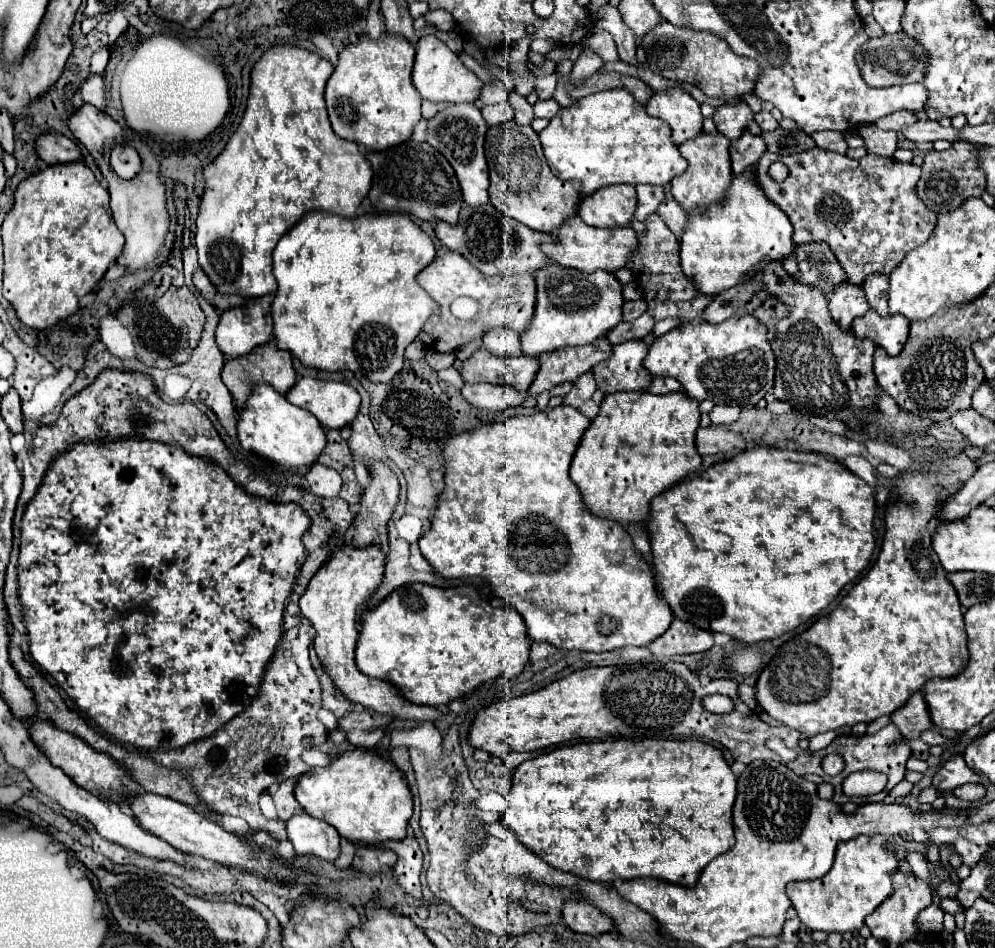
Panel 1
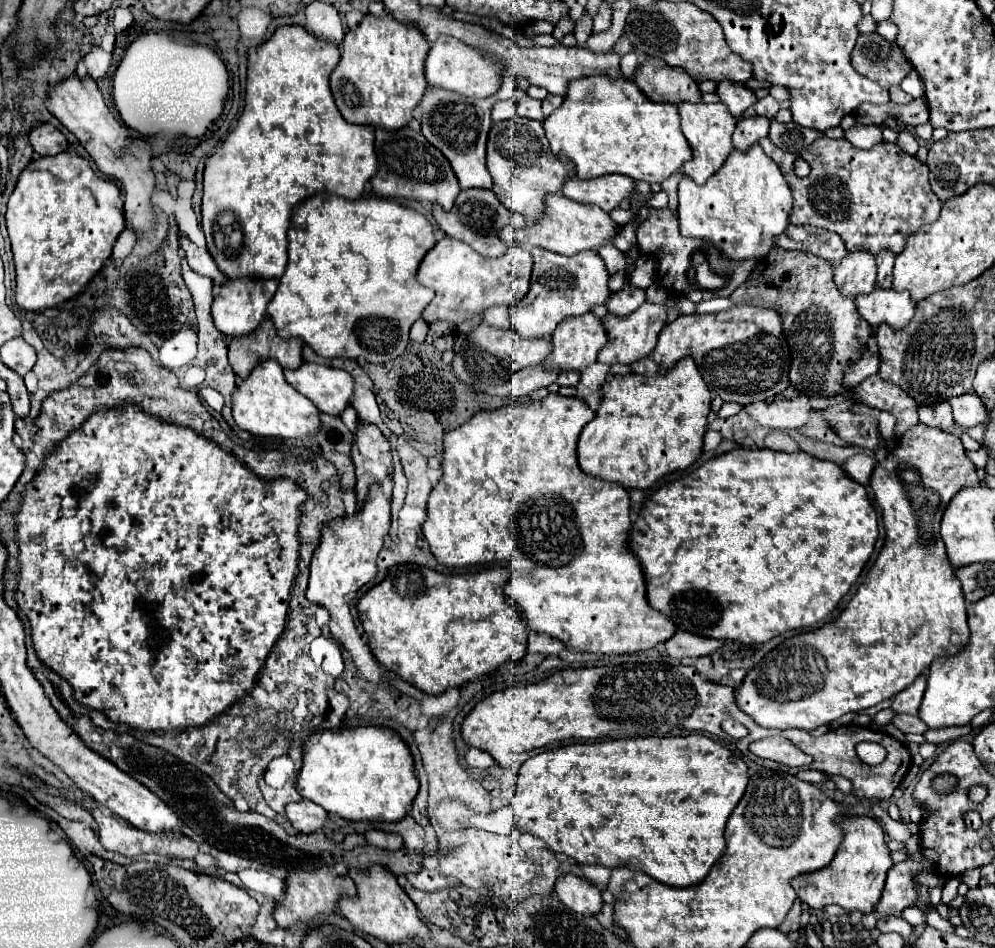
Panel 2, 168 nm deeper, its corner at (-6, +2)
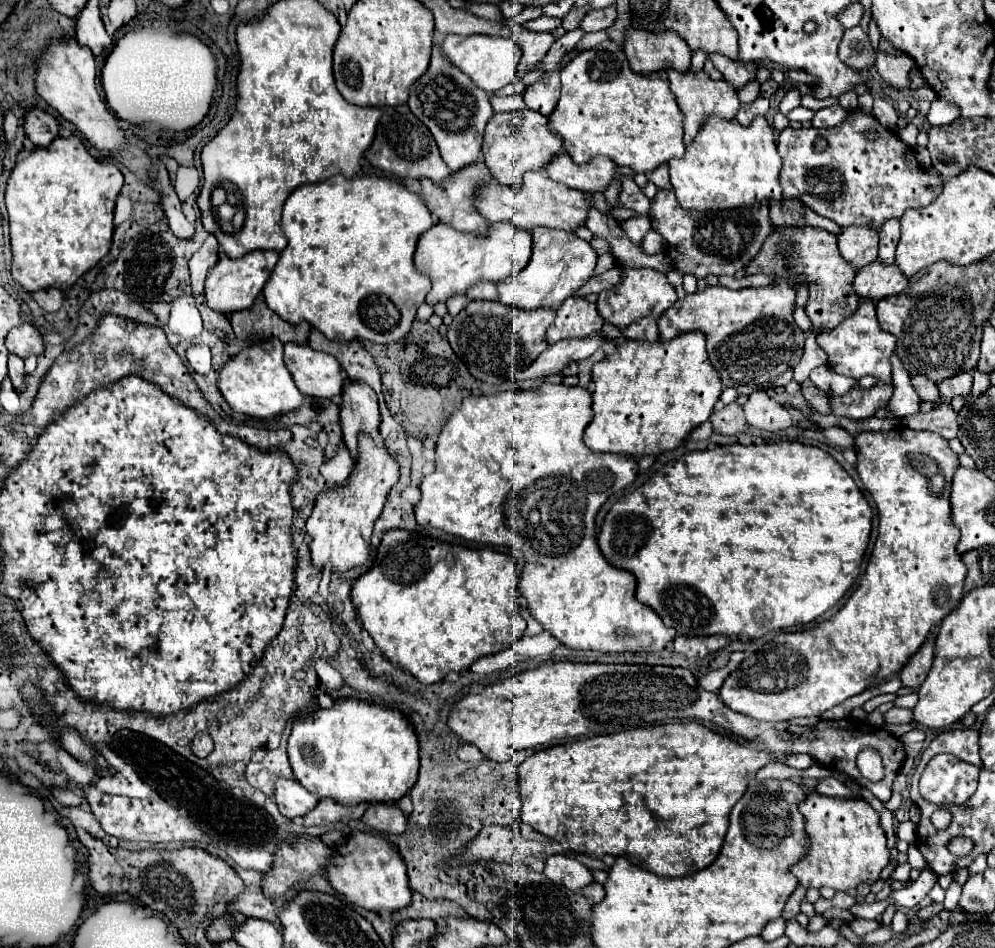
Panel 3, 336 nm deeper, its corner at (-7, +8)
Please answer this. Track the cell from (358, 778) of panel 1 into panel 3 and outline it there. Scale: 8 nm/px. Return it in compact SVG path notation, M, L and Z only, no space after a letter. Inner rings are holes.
M338 700L330 710L316 710L294 722L288 738L288 756L294 778L318 800L330 798L338 804L384 802L396 804L410 792L418 778L418 738L412 724L398 710L388 710L376 704L358 700Z

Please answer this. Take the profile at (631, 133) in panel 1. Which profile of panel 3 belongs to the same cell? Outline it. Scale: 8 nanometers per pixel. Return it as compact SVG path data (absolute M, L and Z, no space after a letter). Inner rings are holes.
M612 40L602 42L594 50L584 50L574 60L570 60L560 74L562 74L562 96L554 112L548 116L548 128L552 134L564 140L564 150L576 164L586 164L594 156L606 156L614 160L618 166L628 166L634 172L646 174L672 158L684 156L686 148L682 142L684 136L682 112L674 100L674 94L670 92L670 82L666 74L658 72L652 74L650 78L634 74L628 66L622 48Z

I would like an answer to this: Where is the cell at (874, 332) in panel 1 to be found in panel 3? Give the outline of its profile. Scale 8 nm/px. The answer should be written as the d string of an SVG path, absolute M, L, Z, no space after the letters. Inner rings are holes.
M880 260L868 264L866 268L860 268L852 284L856 294L862 300L870 300L870 302L880 302L884 298L898 296L904 292L906 286L908 280L906 276L902 276L902 272L898 272L898 266L896 264L886 266Z

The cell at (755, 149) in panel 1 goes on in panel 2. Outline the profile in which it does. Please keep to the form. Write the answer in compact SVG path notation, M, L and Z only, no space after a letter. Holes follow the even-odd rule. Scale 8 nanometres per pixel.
M761 116L747 118L747 120L741 118L733 132L733 146L737 150L747 150L751 144L759 142L761 138L765 138L769 134L769 124L771 124L771 120L761 118Z

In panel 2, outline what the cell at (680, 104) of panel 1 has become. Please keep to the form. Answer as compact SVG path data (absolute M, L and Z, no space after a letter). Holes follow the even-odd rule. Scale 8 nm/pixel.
M647 58L635 68L633 74L635 84L645 92L653 102L673 102L679 104L683 100L699 102L701 92L699 86L685 70L677 66L665 66L659 58Z

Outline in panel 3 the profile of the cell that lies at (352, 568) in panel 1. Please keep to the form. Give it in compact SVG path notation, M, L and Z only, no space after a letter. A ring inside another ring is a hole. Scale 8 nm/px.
M360 436L358 452L360 458L354 466L350 482L342 488L320 494L306 524L314 568L324 570L326 566L330 566L332 572L338 576L368 562L374 522L378 520L386 504L388 492L400 478L398 464L394 462L394 458L384 448L380 448L370 436Z

